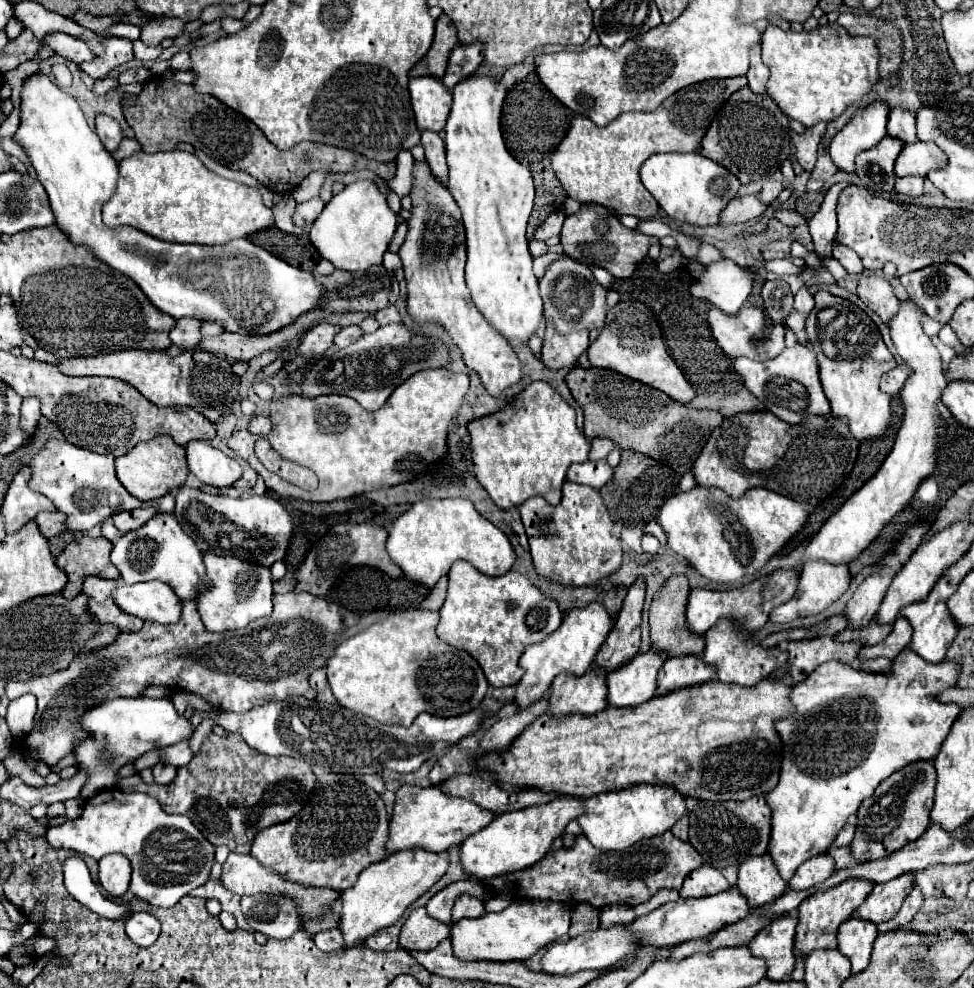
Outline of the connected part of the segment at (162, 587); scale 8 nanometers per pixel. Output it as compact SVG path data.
M161 581L137 585L119 583L113 591L115 603L129 615L155 623L177 623L181 619L183 601Z

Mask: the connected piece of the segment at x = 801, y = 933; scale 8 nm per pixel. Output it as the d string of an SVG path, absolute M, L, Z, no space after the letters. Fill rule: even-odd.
M847 879L841 885L827 889L825 893L817 893L817 895L807 897L799 905L799 925L797 925L797 937L795 937L795 951L801 957L807 957L815 949L835 949L839 925L855 913L855 909L865 901L865 897L871 893L871 889L873 889L873 883Z

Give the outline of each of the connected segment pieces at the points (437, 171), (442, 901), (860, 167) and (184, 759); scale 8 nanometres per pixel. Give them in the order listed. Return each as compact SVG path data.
M421 131L421 145L425 149L425 159L433 171L433 175L447 185L447 163L445 163L445 143L439 133Z
M457 881L457 883L451 883L447 885L445 889L441 889L435 897L429 899L429 903L425 905L427 907L427 913L433 915L435 919L443 921L443 923L449 923L451 921L451 909L453 909L453 903L459 895L463 893L469 893L469 895L477 895L479 899L487 901L491 899L491 891L483 885L479 885L477 881Z
M883 137L883 143L871 147L871 151L863 151L859 159L855 159L855 173L861 179L861 185L869 191L891 193L895 187L893 163L901 153L903 143L897 137Z
M192 735L187 739L183 739L183 743L175 743L171 747L163 747L161 753L161 763L169 763L175 767L183 767L193 759L193 751L189 745Z

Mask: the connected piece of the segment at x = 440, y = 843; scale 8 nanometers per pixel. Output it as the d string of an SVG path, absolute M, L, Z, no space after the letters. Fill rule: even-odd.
M403 785L397 791L397 799L389 823L387 853L411 849L411 847L423 847L427 851L447 851L453 845L461 845L461 839L487 827L493 817L495 815L491 811L485 811L467 799L447 797L439 787Z

